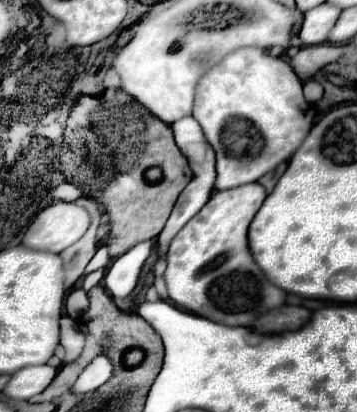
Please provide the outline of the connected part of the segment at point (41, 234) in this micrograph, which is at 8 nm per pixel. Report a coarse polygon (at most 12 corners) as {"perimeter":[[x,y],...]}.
{"perimeter":[[58,201],[40,211],[22,245],[60,253],[90,227],[90,213]]}

